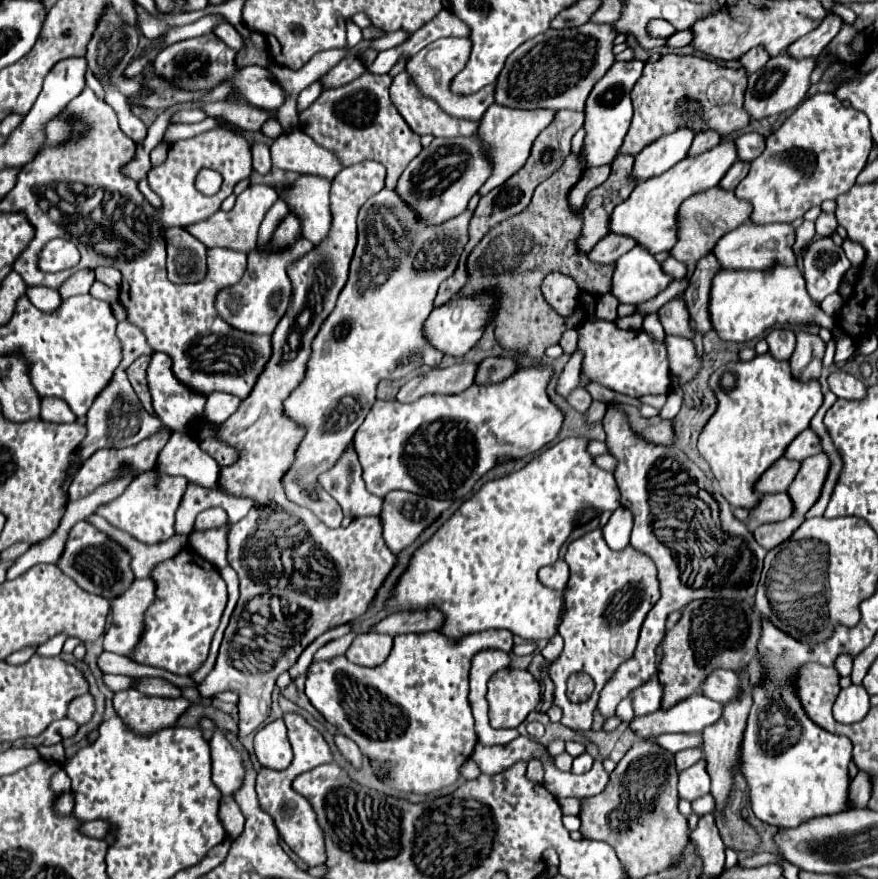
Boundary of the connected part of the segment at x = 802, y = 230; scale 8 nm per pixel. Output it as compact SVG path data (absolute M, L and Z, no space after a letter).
M803 221L803 225L797 229L797 241L795 241L795 253L801 253L801 247L805 247L815 237L815 223Z

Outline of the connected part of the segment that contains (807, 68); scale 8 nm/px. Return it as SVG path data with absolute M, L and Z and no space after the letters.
M789 53L771 57L765 67L749 75L749 87L745 93L745 109L751 113L751 119L763 119L769 115L781 115L789 109L795 109L807 95L811 87L811 73L817 65L817 59L795 59Z

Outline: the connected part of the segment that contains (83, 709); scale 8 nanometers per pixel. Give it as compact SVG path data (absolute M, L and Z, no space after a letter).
M91 693L81 695L69 703L69 719L77 721L79 725L89 723L93 713L95 713L95 701L91 699Z

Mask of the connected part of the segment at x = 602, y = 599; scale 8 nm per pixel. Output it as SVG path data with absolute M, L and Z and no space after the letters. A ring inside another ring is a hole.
M601 529L571 541L565 553L565 563L571 571L565 589L565 615L559 627L565 649L549 667L549 677L555 685L553 705L563 711L561 723L575 731L589 731L599 691L611 679L615 669L633 655L643 619L659 599L659 581L657 569L647 555L637 553L631 547L623 551L609 549ZM577 671L591 675L595 681L595 689L585 703L571 703L565 695L567 677Z

